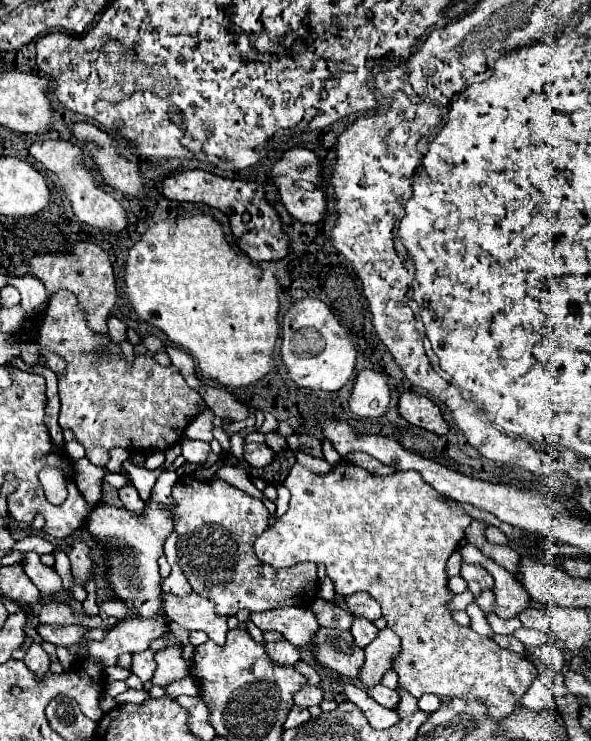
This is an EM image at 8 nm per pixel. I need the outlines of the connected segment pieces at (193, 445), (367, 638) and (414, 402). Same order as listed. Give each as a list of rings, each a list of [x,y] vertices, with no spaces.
[[[185,440],[181,444],[181,454],[185,456],[187,462],[193,462],[193,464],[201,464],[207,460],[207,454],[211,452],[209,444],[207,442],[201,442],[201,440]]]
[[[353,616],[351,634],[353,634],[353,638],[355,638],[355,644],[357,644],[359,648],[365,648],[365,646],[369,646],[369,644],[375,640],[377,632],[379,632],[379,630],[375,628],[375,624],[373,624],[373,622],[369,622],[369,620],[361,618],[361,616]]]
[[[405,392],[399,396],[397,408],[399,414],[413,426],[425,428],[433,434],[445,434],[449,430],[439,408],[425,396],[419,396],[415,392]]]

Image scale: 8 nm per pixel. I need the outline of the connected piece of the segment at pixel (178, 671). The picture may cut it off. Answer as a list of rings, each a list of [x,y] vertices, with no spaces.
[[[165,648],[157,652],[157,670],[153,676],[153,684],[167,686],[175,680],[183,680],[183,658],[179,648]]]

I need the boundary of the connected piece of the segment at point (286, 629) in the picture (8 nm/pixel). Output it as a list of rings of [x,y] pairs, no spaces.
[[[309,608],[252,612],[250,619],[259,630],[281,632],[286,640],[296,647],[309,644],[319,630],[319,622]]]

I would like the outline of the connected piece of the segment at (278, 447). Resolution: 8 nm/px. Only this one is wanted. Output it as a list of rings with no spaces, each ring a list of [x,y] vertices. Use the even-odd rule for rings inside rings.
[[[275,432],[275,434],[267,434],[265,438],[267,438],[267,446],[269,446],[275,454],[279,454],[279,452],[283,452],[283,450],[287,448],[285,438],[281,438],[277,432]]]

